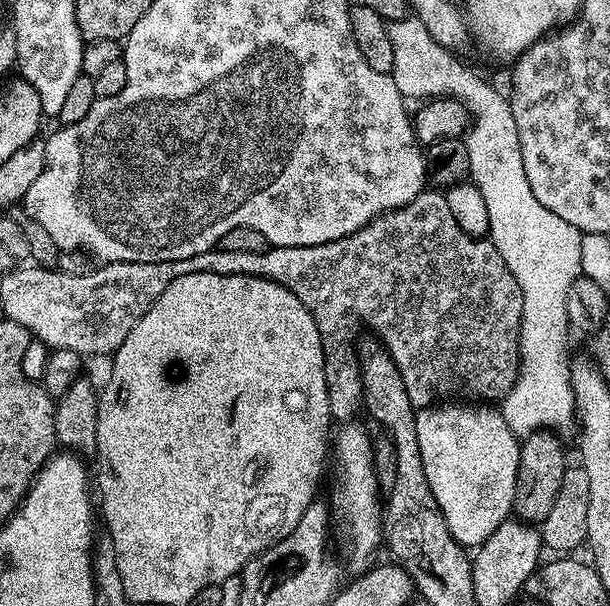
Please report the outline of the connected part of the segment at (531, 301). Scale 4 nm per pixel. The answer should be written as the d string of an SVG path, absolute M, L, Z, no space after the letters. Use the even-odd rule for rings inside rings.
M407 17L405 19L395 19L389 24L390 36L392 37L392 49L396 58L392 61L392 69L390 76L396 81L396 89L400 89L403 99L407 101L429 101L431 99L441 99L449 97L464 101L467 108L473 109L476 114L473 116L472 122L464 136L466 148L468 149L468 165L470 166L469 182L476 185L476 189L480 189L480 194L484 196L484 205L488 205L488 225L490 226L490 234L488 236L491 243L496 245L496 249L500 253L500 257L504 257L504 265L508 265L510 275L516 277L516 285L520 285L520 293L524 297L524 313L522 314L522 336L520 337L520 345L518 353L520 356L520 366L518 368L518 380L516 385L508 392L506 398L501 400L500 410L504 421L508 421L508 429L512 429L512 433L519 437L531 435L533 431L552 431L555 433L563 433L569 427L573 428L576 423L574 414L574 394L572 393L572 385L570 384L570 364L572 355L566 352L566 342L572 336L572 328L568 321L568 309L566 302L568 301L568 289L572 289L572 285L582 275L581 269L581 239L582 232L576 229L576 225L568 225L568 221L564 221L561 217L556 217L556 213L552 213L552 209L544 209L544 205L540 205L540 201L536 201L535 195L532 193L532 185L528 185L528 177L524 174L524 157L520 157L520 137L516 133L516 117L512 117L512 109L510 108L510 100L504 94L501 95L488 80L482 75L477 75L474 71L469 71L464 64L458 60L457 54L451 53L447 48L440 46L432 37L432 33L428 33L427 27L424 26L424 21L420 21L417 17Z

